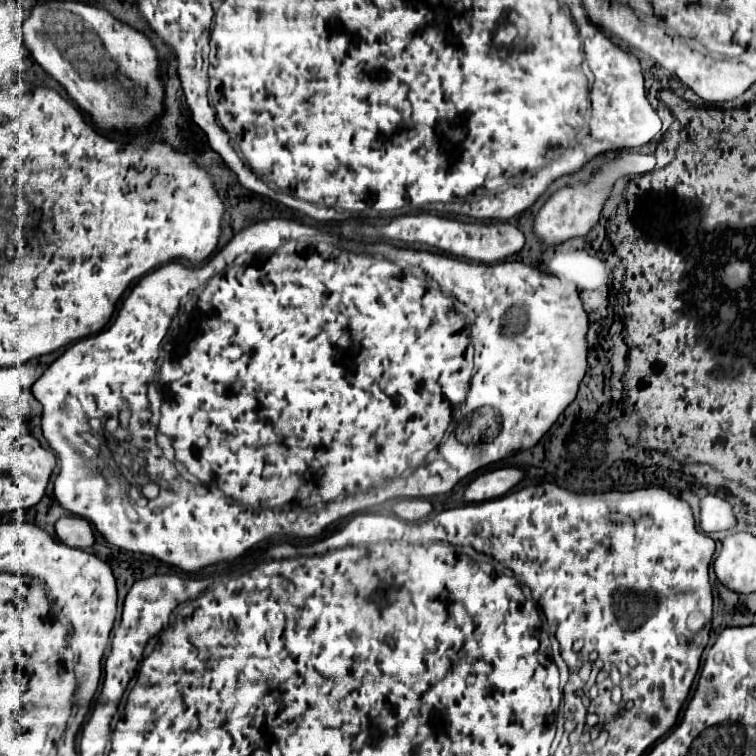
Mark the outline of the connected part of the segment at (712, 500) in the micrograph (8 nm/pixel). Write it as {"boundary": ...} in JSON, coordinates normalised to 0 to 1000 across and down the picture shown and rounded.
{"boundary":[[[937,655],[929,660],[929,676],[926,676],[926,697],[931,705],[944,702],[968,702],[974,694],[974,684],[968,676],[968,668],[960,660],[952,660],[947,655]]]}

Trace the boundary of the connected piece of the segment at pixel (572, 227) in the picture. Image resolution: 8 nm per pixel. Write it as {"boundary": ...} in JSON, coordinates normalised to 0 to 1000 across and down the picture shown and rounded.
{"boundary":[[[831,202],[820,210],[812,210],[807,213],[783,239],[778,242],[770,242],[765,247],[757,247],[757,245],[749,245],[746,250],[735,253],[722,269],[720,274],[714,276],[714,282],[709,284],[709,292],[706,292],[706,308],[720,316],[720,321],[725,324],[733,324],[733,321],[741,321],[741,319],[749,319],[749,316],[757,316],[757,313],[772,313],[791,292],[791,284],[794,284],[794,276],[796,276],[796,269],[799,263],[804,261],[812,239],[823,231],[831,231],[831,229],[857,229],[862,226],[868,218],[868,210],[865,205],[844,205],[844,202]]]}

